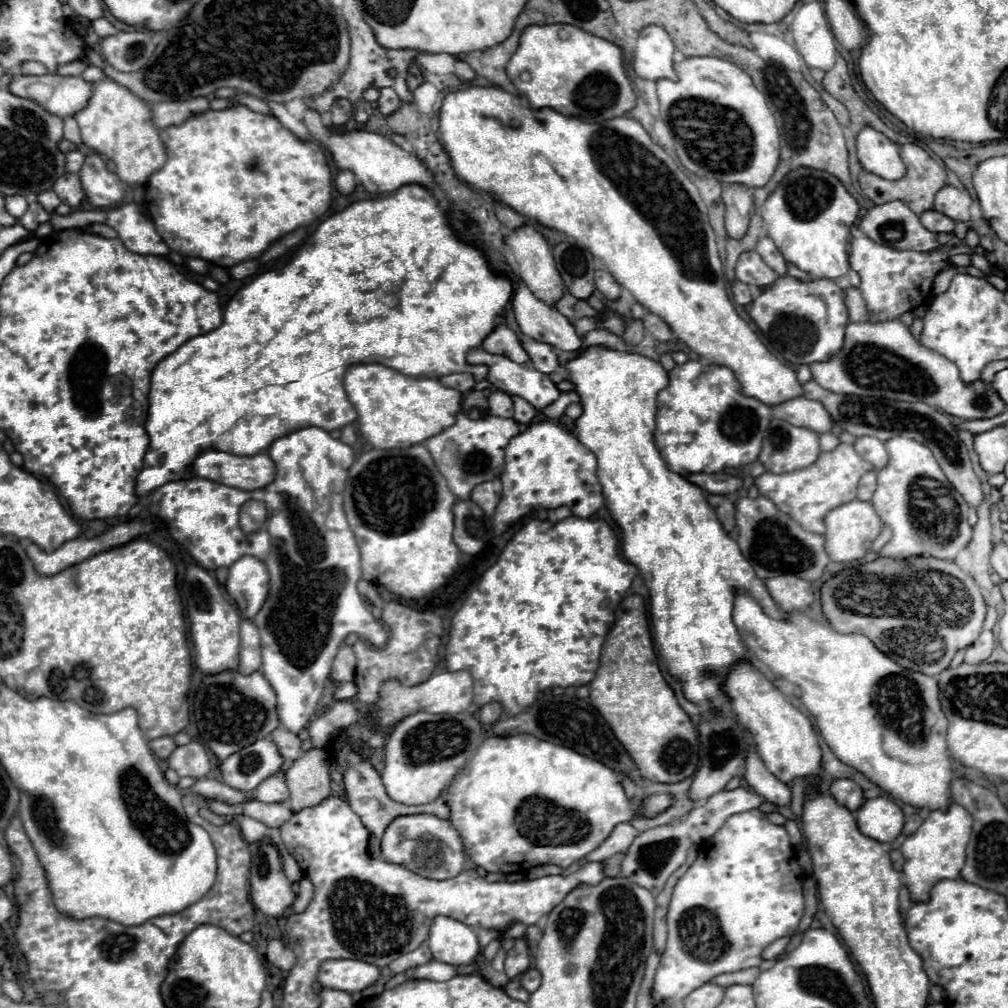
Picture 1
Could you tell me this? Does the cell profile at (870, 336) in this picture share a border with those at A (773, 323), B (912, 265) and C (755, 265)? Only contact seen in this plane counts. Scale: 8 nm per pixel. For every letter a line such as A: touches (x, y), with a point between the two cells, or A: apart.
A: touches (834, 354)
B: touches (881, 321)
C: apart

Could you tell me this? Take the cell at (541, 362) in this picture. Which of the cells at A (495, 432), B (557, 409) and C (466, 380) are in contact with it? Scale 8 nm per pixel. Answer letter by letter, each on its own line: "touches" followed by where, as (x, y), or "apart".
A: apart
B: apart
C: apart

